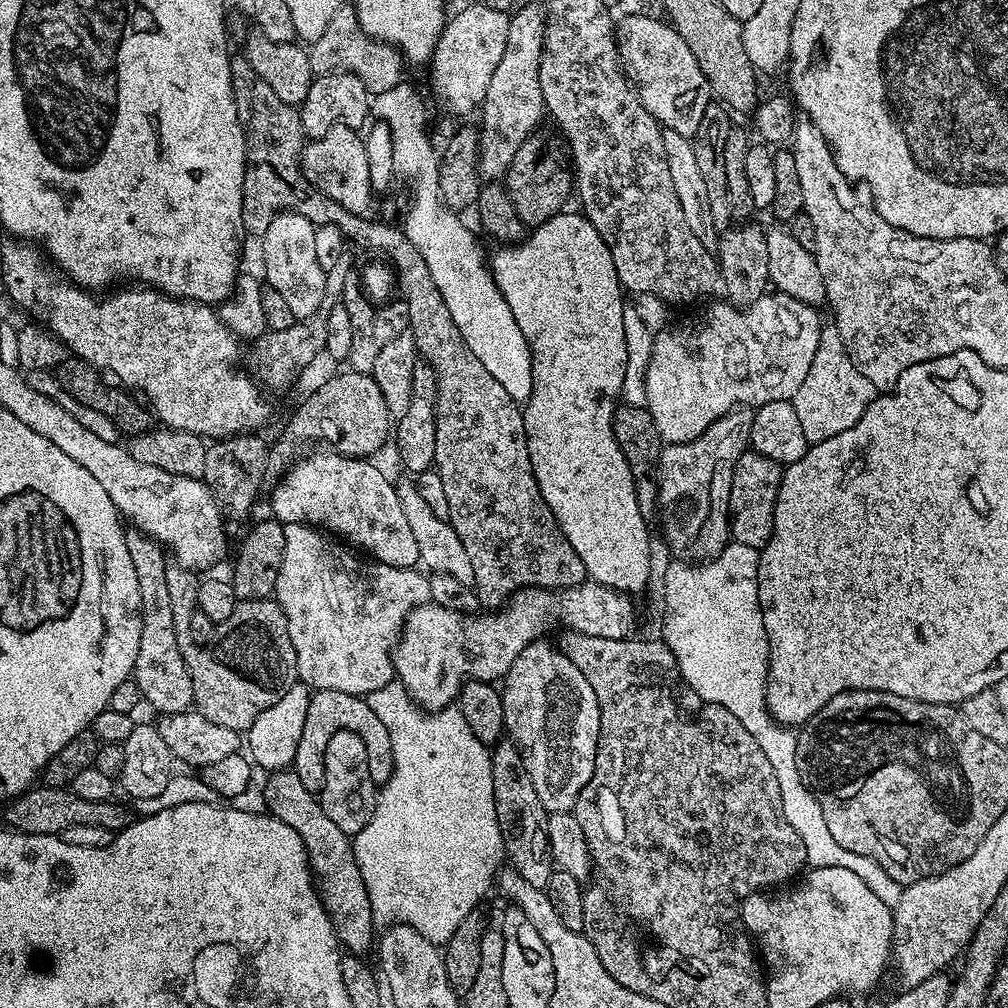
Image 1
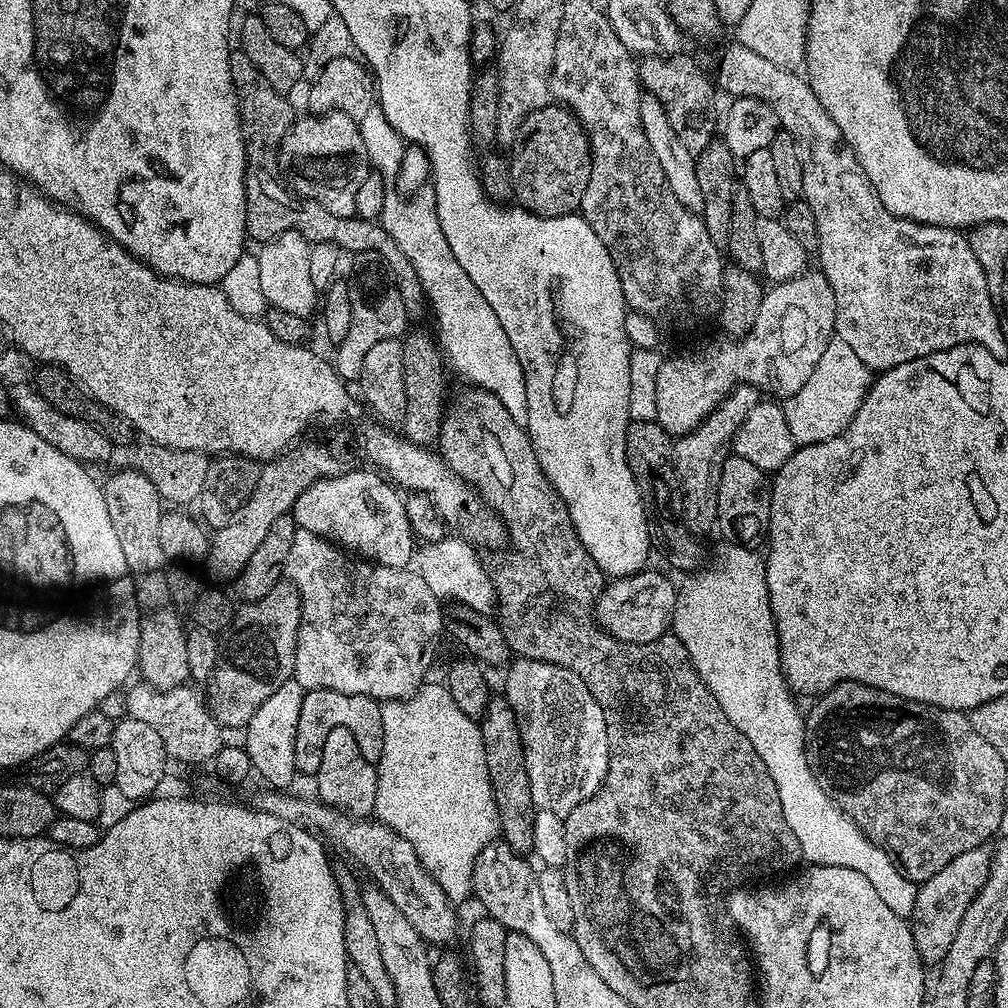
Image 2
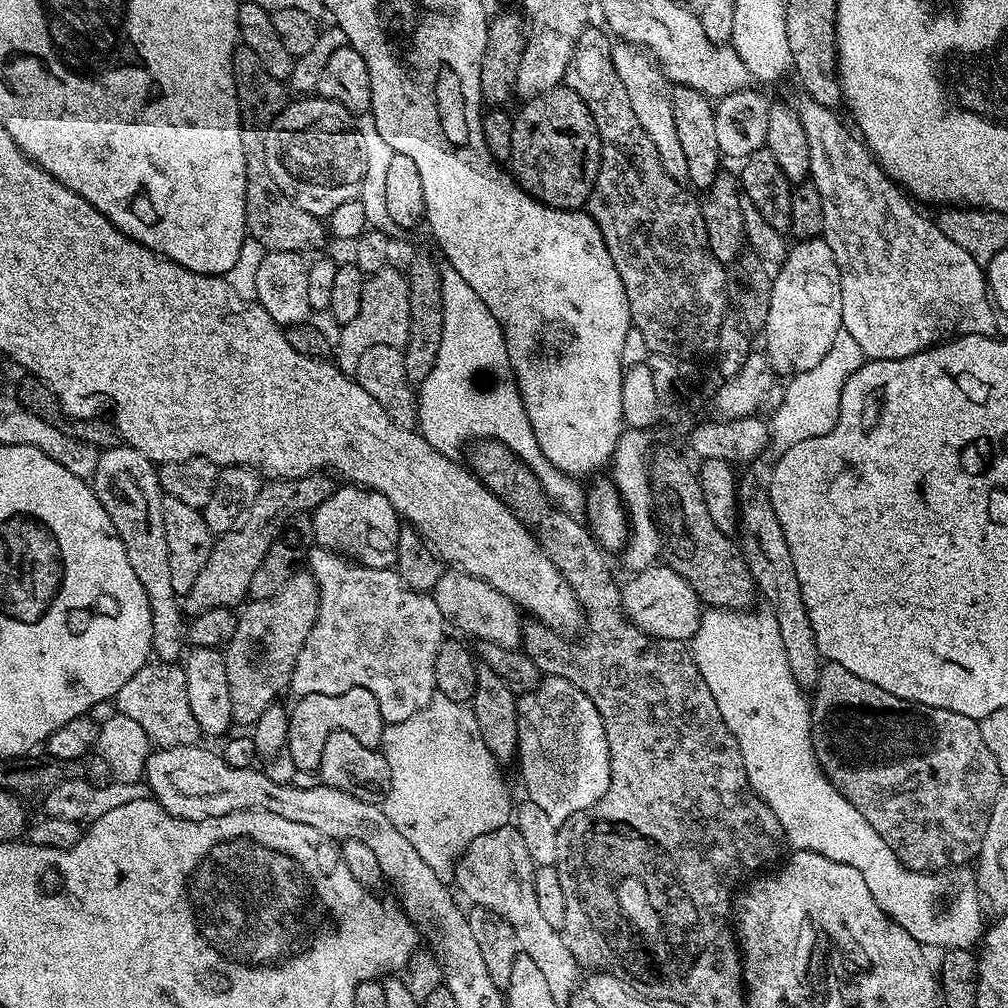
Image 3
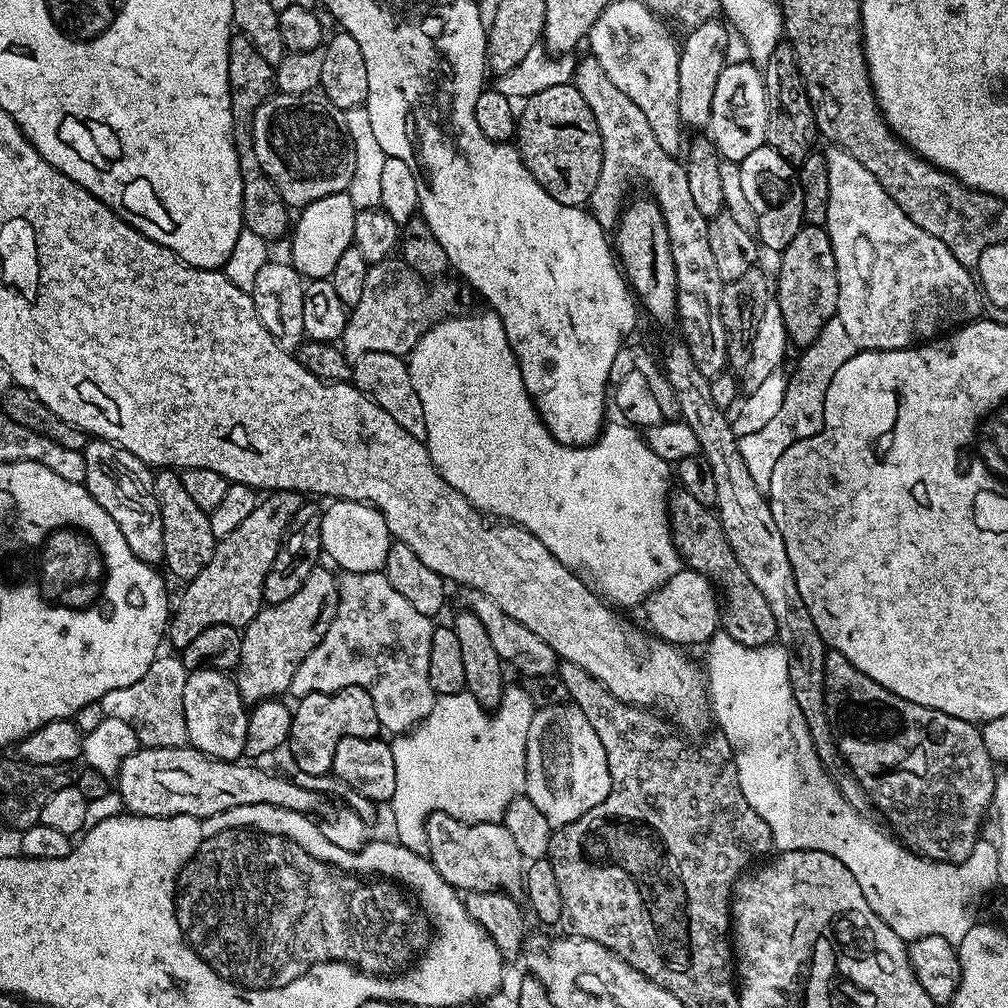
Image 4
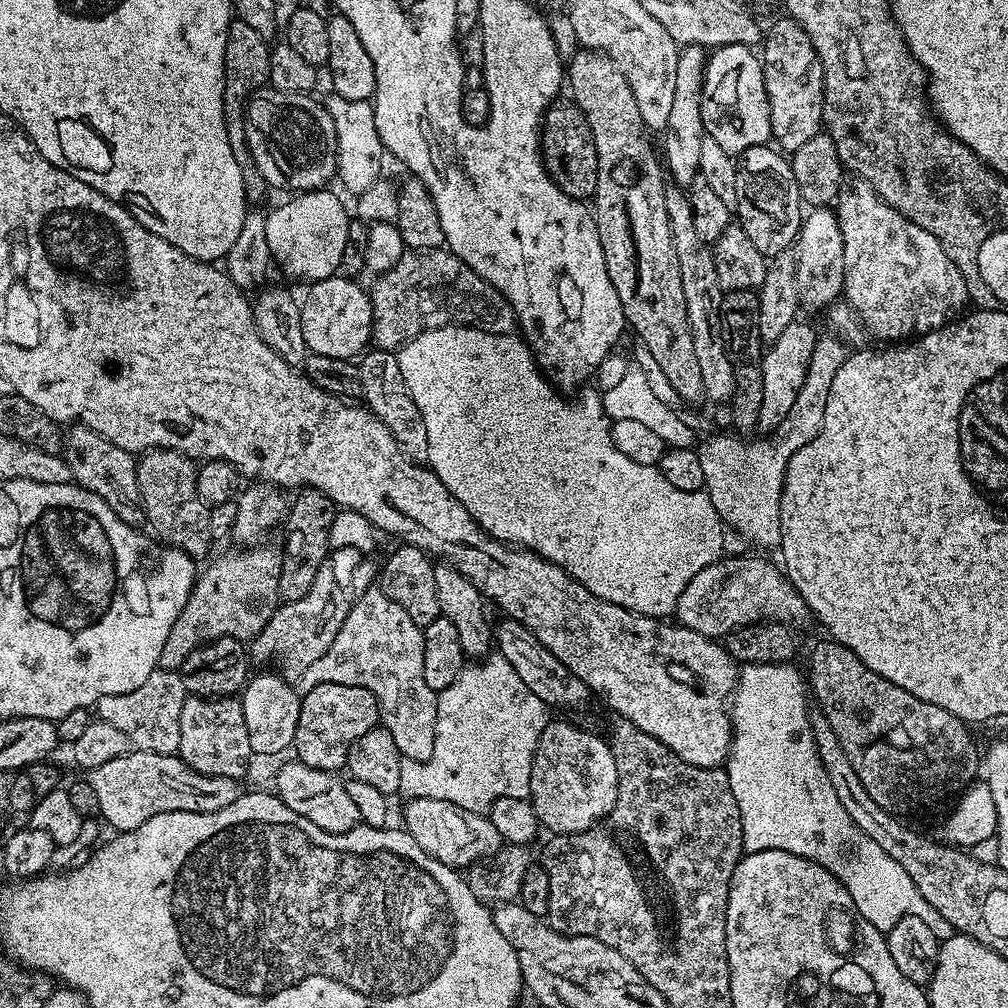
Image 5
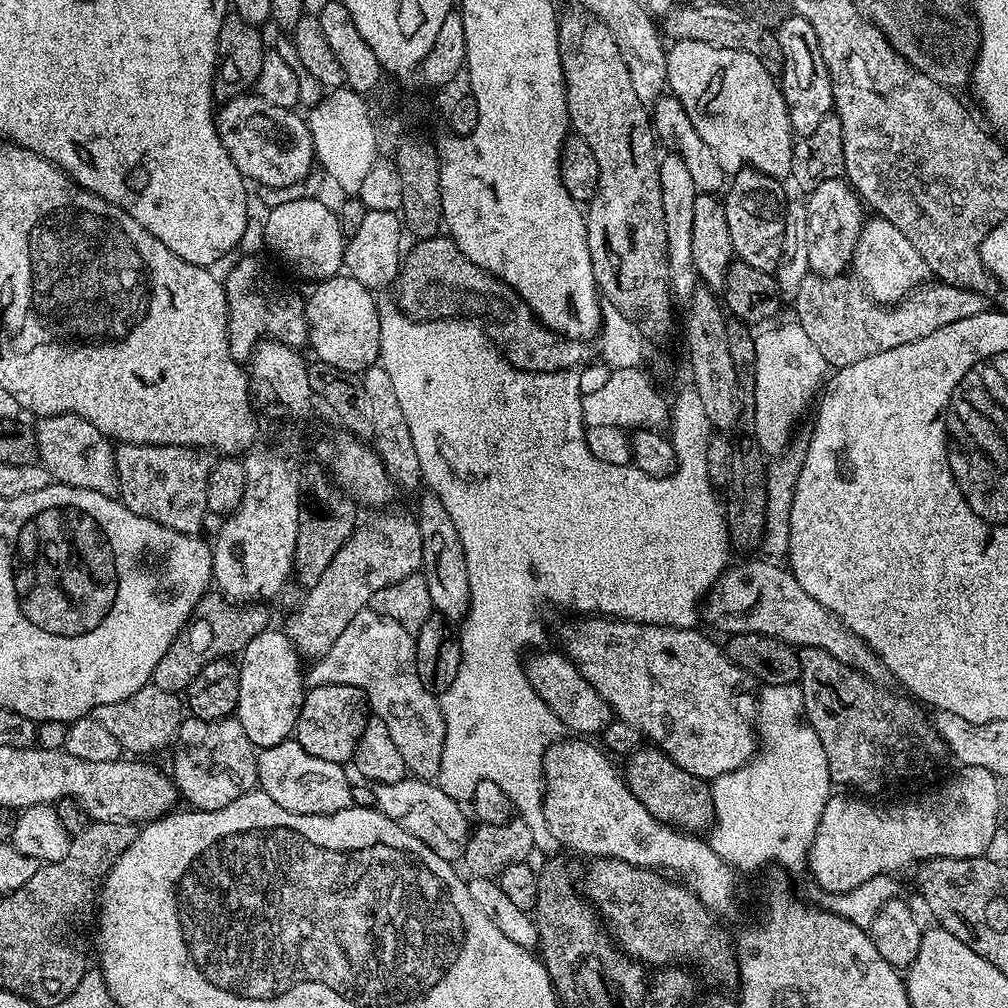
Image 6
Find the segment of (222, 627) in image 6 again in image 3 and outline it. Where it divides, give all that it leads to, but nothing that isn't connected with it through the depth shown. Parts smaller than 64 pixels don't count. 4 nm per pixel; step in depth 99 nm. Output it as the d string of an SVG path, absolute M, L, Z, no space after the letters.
M312 473L300 480L274 480L263 483L258 497L254 498L251 506L238 516L235 523L236 527L219 535L213 541L210 558L206 562L202 574L198 574L198 578L194 578L194 586L190 586L190 590L182 598L183 611L189 617L194 617L206 610L232 608L236 606L236 603L239 605L241 602L247 601L249 599L250 578L254 578L254 570L258 570L258 566L262 566L262 558L268 553L270 546L280 535L285 523L297 515L315 510L335 489L336 482L331 475L317 473Z

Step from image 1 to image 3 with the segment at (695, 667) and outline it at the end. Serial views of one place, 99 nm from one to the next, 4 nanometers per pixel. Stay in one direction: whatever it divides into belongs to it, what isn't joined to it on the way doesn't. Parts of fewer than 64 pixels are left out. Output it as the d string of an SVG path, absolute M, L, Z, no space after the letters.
M708 608L701 615L698 630L690 641L690 651L702 678L706 678L706 686L710 686L710 694L714 694L714 702L718 702L718 714L726 722L726 726L734 734L738 746L742 750L742 762L748 775L748 784L774 810L778 822L784 831L784 839L793 849L802 852L817 852L834 862L842 862L846 866L854 866L858 874L870 886L870 894L874 894L874 902L891 918L910 934L922 946L929 949L950 948L975 949L981 943L986 931L986 909L981 901L980 893L971 883L964 884L952 896L948 908L940 908L939 900L944 896L944 876L931 872L915 872L906 868L899 858L886 846L882 834L838 794L838 790L824 777L824 771L816 757L812 745L812 710L805 689L794 682L794 674L790 674L790 662L786 662L786 646L782 646L782 630L778 630L778 622L771 610L756 612L745 610L735 612L729 608Z

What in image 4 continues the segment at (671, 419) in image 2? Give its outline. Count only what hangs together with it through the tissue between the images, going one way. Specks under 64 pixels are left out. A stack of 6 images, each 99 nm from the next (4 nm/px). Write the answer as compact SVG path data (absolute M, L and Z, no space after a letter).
M805 226L798 234L794 234L794 242L786 246L784 252L779 253L780 281L774 284L774 300L780 305L782 318L786 322L786 330L793 345L807 346L813 344L818 334L826 326L828 320L836 315L838 306L838 278L836 277L836 263L834 262L834 250L830 246L830 238L823 227Z

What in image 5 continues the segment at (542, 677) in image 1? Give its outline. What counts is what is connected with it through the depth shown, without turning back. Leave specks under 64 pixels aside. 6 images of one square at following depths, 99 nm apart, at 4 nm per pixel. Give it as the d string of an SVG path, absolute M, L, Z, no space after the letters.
M553 719L536 739L536 753L532 759L530 774L530 803L536 811L541 825L552 834L584 832L600 823L608 811L616 805L618 798L618 766L614 754L608 749L608 741L603 735L588 733L576 727L575 723Z

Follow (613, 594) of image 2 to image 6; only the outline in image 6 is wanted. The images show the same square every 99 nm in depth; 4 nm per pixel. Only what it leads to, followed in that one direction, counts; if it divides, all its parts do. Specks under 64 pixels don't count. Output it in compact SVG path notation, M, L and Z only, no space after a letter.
M759 559L748 560L745 564L733 563L725 568L702 601L703 623L705 620L713 624L723 634L756 632L760 636L778 638L797 650L821 648L826 650L826 654L834 654L838 662L877 682L889 675L888 668L877 658L876 651L858 638L858 634L851 632L833 612L826 610L822 602L814 602L814 598L798 586L798 578L794 578L791 570L779 563Z

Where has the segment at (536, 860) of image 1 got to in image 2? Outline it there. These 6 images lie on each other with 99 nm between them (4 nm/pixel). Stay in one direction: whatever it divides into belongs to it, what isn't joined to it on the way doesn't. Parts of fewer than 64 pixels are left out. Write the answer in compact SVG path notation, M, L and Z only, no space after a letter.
M502 694L493 695L479 721L482 734L482 754L486 754L486 774L490 774L494 806L500 815L500 836L503 843L521 854L532 852L534 846L534 818L536 803L530 794L530 774L526 774L526 754L522 746L522 734L510 710L510 702Z

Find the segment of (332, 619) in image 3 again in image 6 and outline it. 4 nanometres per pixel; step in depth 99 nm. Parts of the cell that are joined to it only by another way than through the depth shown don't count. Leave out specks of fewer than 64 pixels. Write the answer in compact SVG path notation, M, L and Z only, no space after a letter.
M365 610L350 618L350 626L342 630L338 642L321 660L304 673L308 688L323 684L354 686L364 692L371 715L386 722L390 738L402 754L405 769L413 777L431 781L440 775L442 746L446 742L446 722L437 693L428 692L418 678L416 638L401 624L378 613Z

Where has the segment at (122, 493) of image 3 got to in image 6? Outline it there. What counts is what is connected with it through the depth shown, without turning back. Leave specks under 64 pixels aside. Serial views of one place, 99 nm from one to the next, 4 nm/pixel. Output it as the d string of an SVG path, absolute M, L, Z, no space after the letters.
M67 412L61 416L45 416L35 425L39 463L57 484L94 490L103 496L115 497L120 490L116 469L116 448L109 437L103 436L86 418Z

